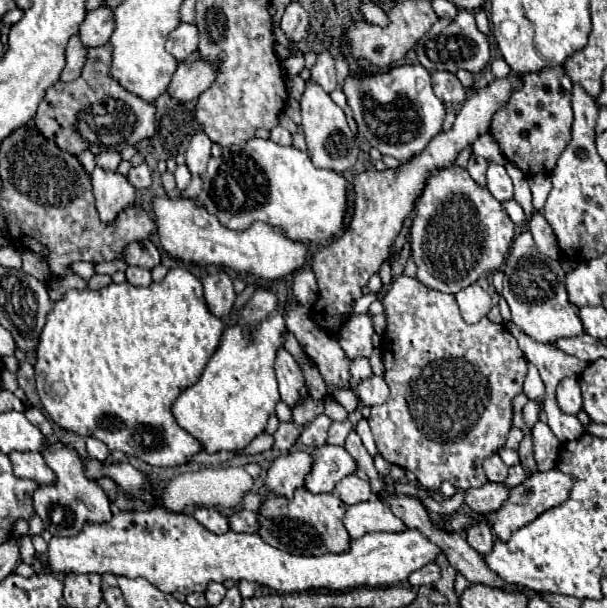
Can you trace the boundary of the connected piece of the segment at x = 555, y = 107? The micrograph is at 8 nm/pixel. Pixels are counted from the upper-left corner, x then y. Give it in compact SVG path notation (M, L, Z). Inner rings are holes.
M547 67L537 73L521 75L521 89L513 91L509 101L491 119L489 133L499 143L507 161L515 163L525 175L551 173L557 157L565 151L571 137L571 79L563 67Z

